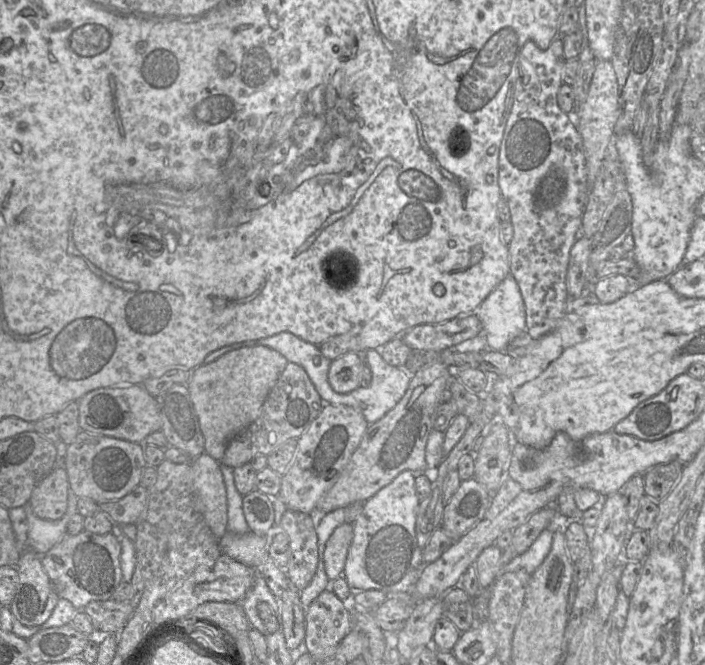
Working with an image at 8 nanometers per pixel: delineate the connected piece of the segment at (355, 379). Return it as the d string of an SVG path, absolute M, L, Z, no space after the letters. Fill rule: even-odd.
M348 352L332 360L328 372L331 388L337 393L350 393L360 386L364 365L363 353Z

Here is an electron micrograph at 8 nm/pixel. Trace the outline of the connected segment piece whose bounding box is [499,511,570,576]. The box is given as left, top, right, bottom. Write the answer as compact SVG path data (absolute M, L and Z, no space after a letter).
M558 511L548 529L543 530L528 550L517 555L509 564L503 566L499 576L506 572L525 570L530 575L543 563L552 546L554 532L570 520L564 520Z

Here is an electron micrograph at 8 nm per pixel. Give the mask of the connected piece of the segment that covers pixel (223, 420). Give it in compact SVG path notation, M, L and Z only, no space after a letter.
M255 345L229 351L215 361L202 364L192 371L188 389L205 439L205 453L221 462L228 443L258 418L265 399L287 363L288 360L276 350Z

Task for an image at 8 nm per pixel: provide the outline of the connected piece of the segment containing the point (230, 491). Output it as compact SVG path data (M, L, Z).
M220 463L227 492L227 531L244 534L250 531L243 512L243 496L238 492L233 469Z

